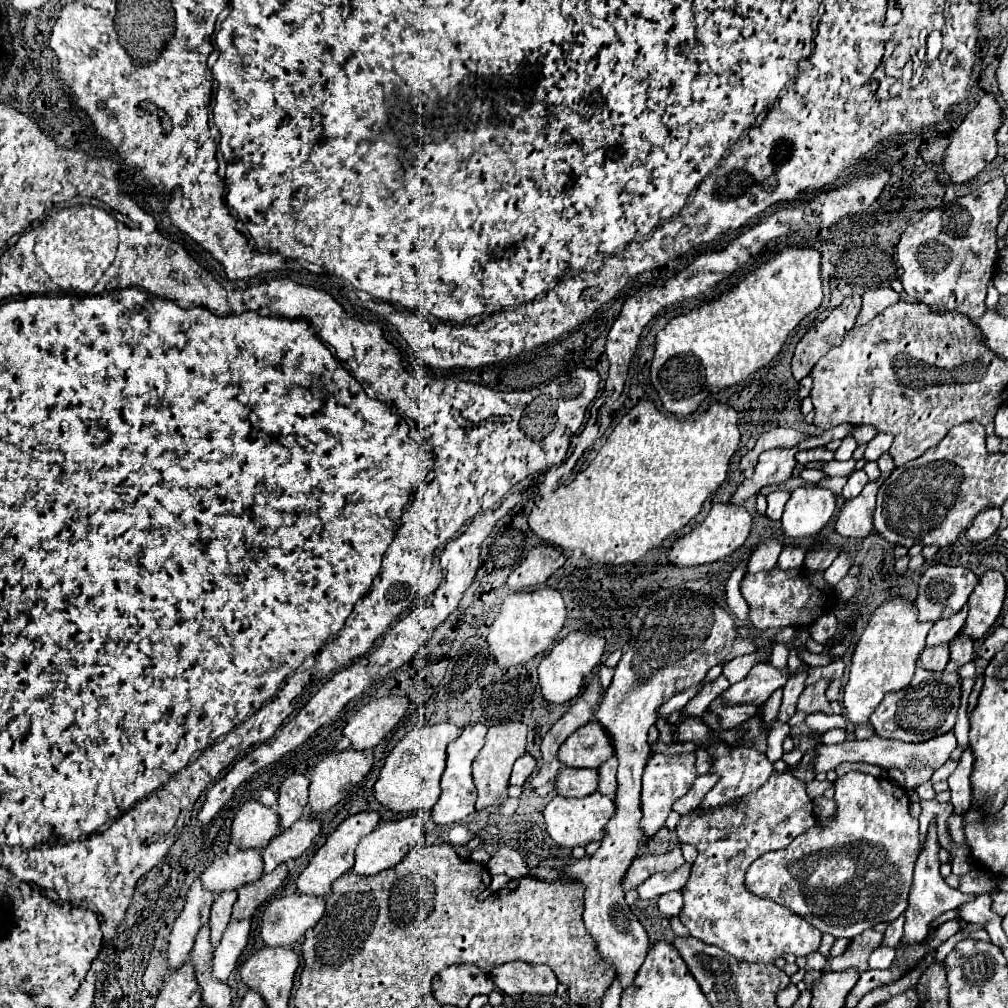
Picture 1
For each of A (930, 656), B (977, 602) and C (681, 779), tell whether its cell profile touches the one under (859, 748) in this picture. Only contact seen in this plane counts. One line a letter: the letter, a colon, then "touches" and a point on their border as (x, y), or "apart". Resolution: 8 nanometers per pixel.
A: apart
B: apart
C: apart

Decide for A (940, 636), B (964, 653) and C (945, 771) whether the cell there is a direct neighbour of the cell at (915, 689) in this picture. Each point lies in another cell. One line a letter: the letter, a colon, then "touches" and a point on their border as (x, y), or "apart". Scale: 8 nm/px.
A: apart
B: touches (950, 673)
C: apart

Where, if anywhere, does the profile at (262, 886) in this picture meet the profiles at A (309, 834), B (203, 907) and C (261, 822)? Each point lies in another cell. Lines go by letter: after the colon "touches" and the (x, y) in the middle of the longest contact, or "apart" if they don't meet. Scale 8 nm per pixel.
A: touches (274, 869)
B: apart
C: apart

